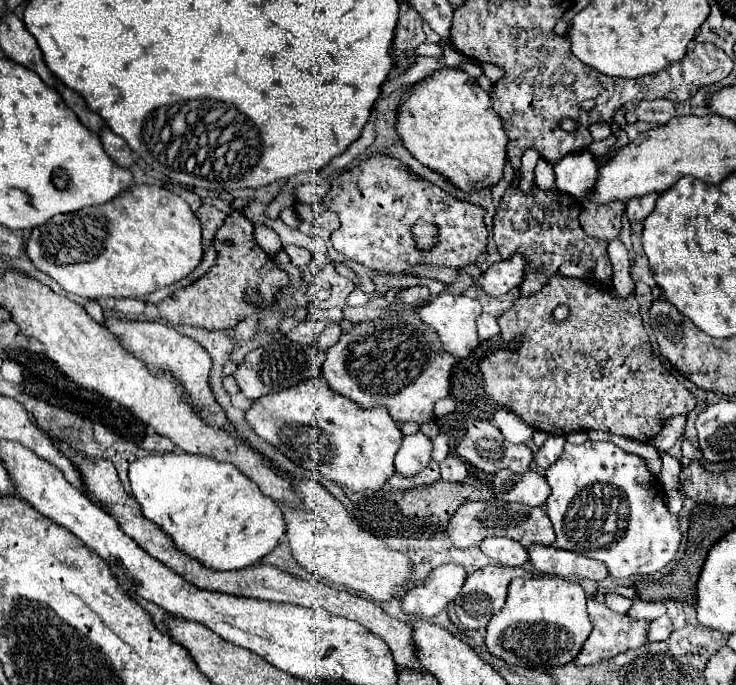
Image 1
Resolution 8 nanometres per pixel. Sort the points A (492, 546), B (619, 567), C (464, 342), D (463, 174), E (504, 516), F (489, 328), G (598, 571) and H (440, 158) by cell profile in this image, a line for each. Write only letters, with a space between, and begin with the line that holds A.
A
B
C
D H
E
F
G

